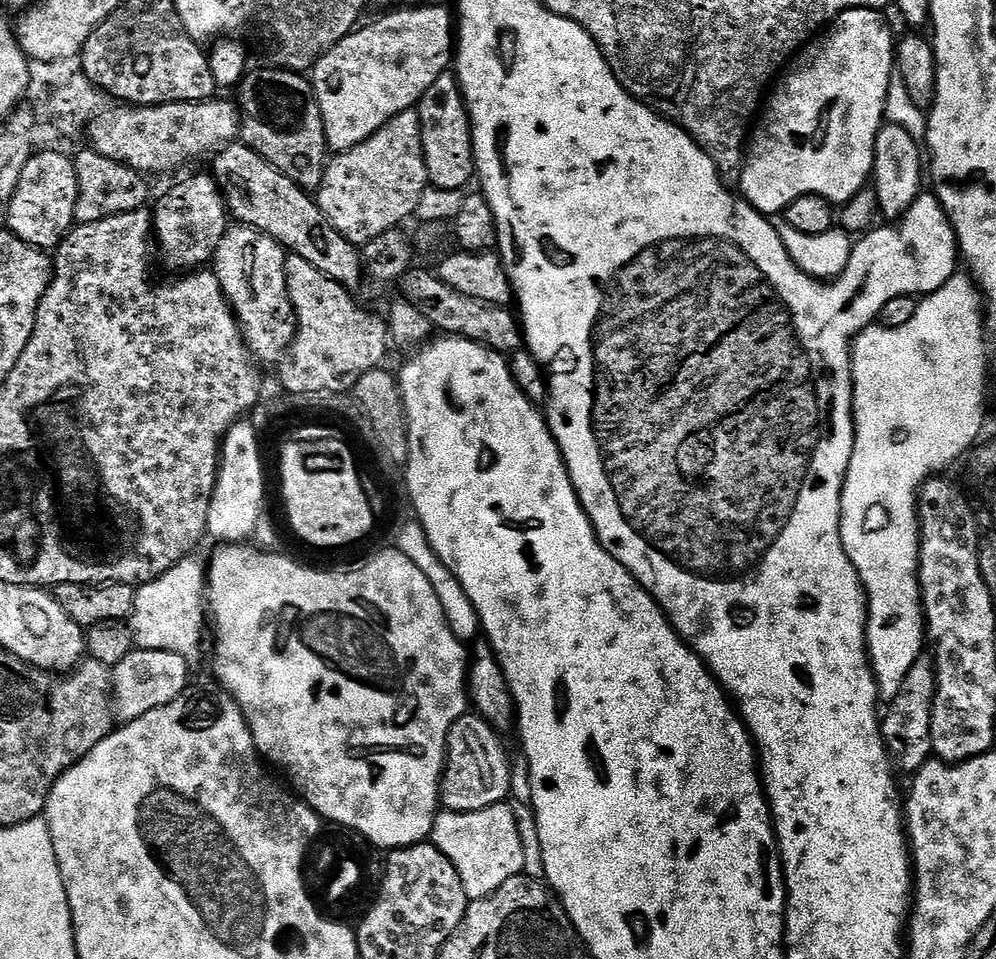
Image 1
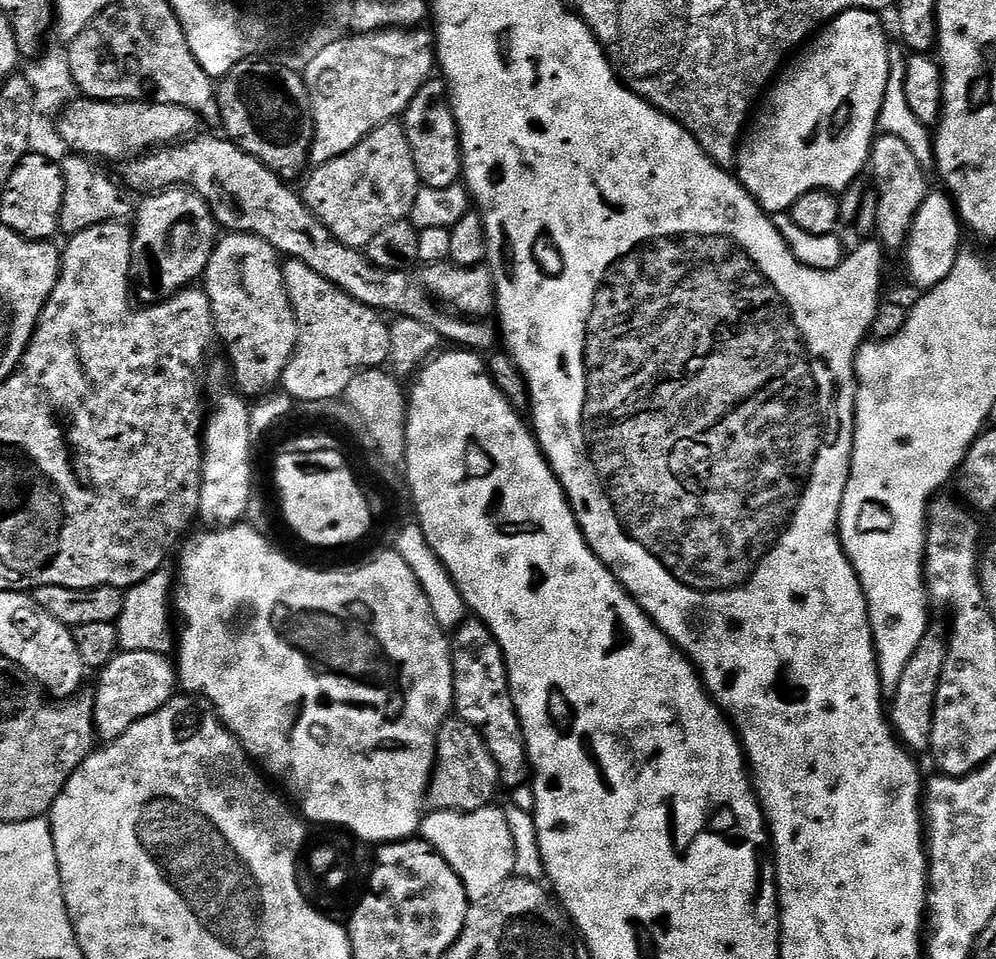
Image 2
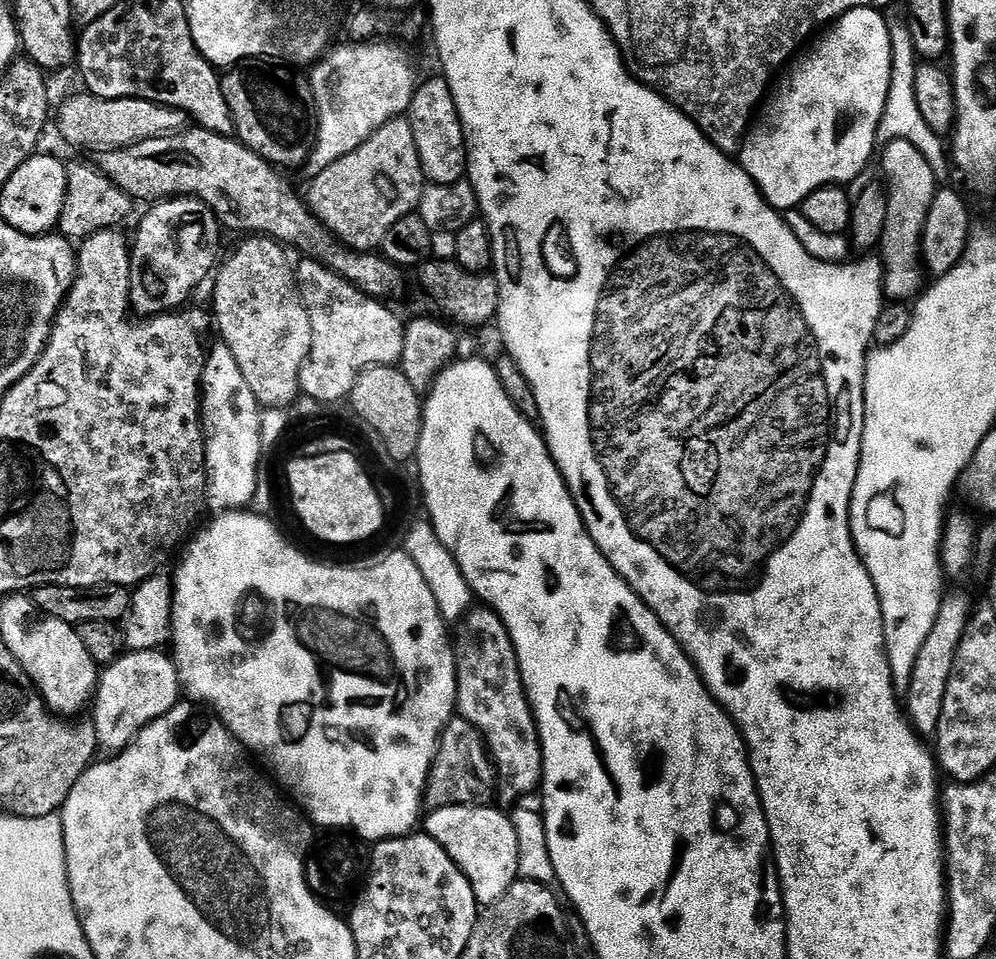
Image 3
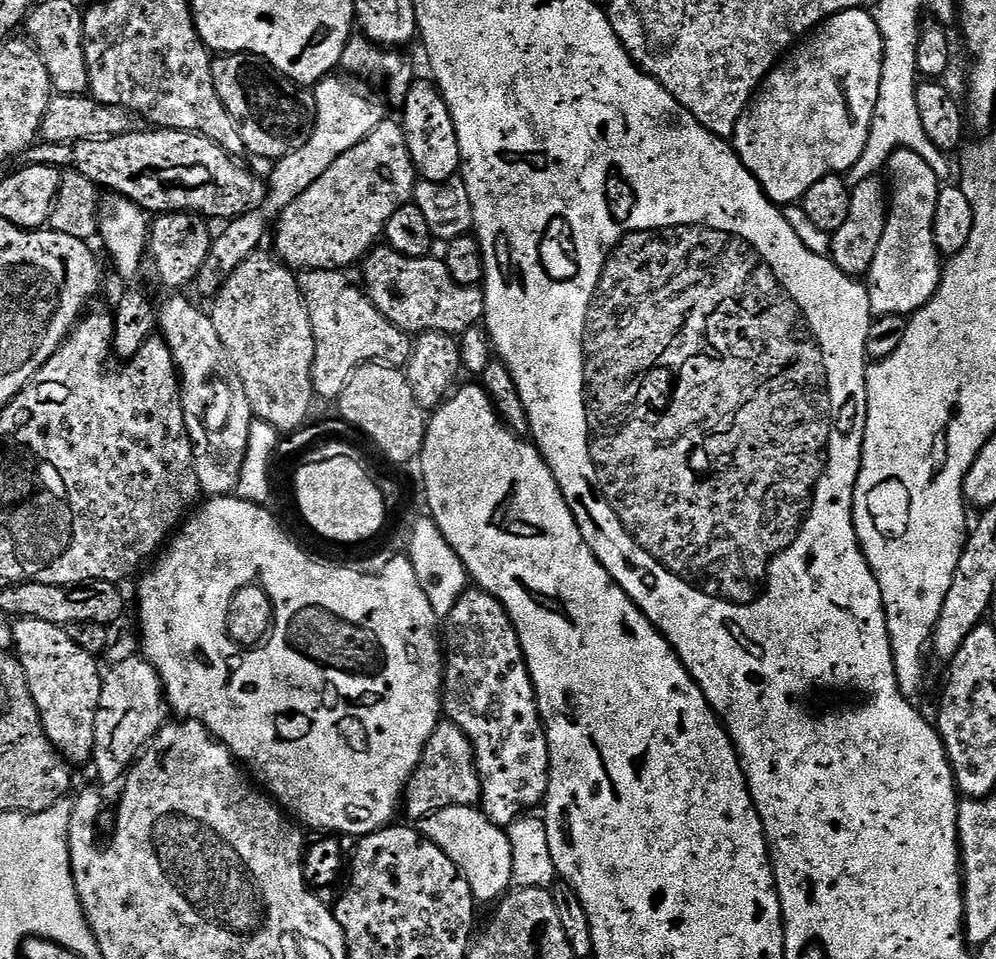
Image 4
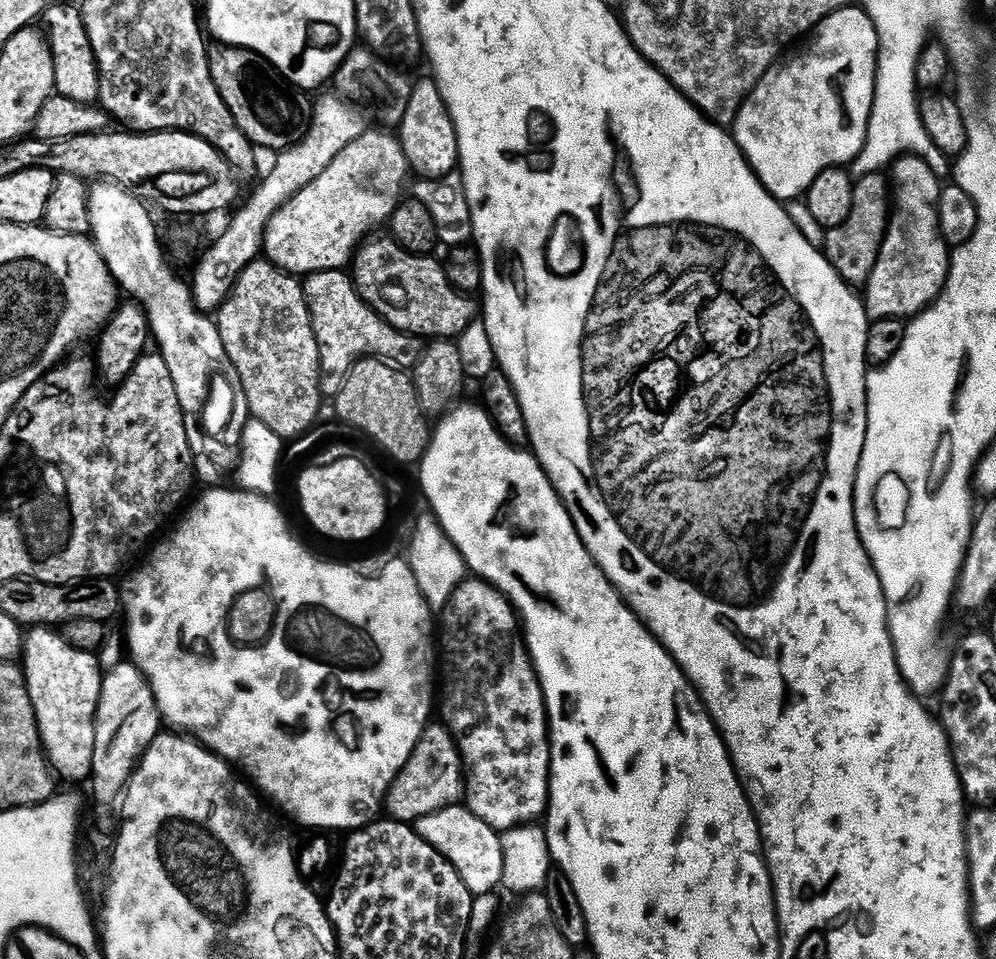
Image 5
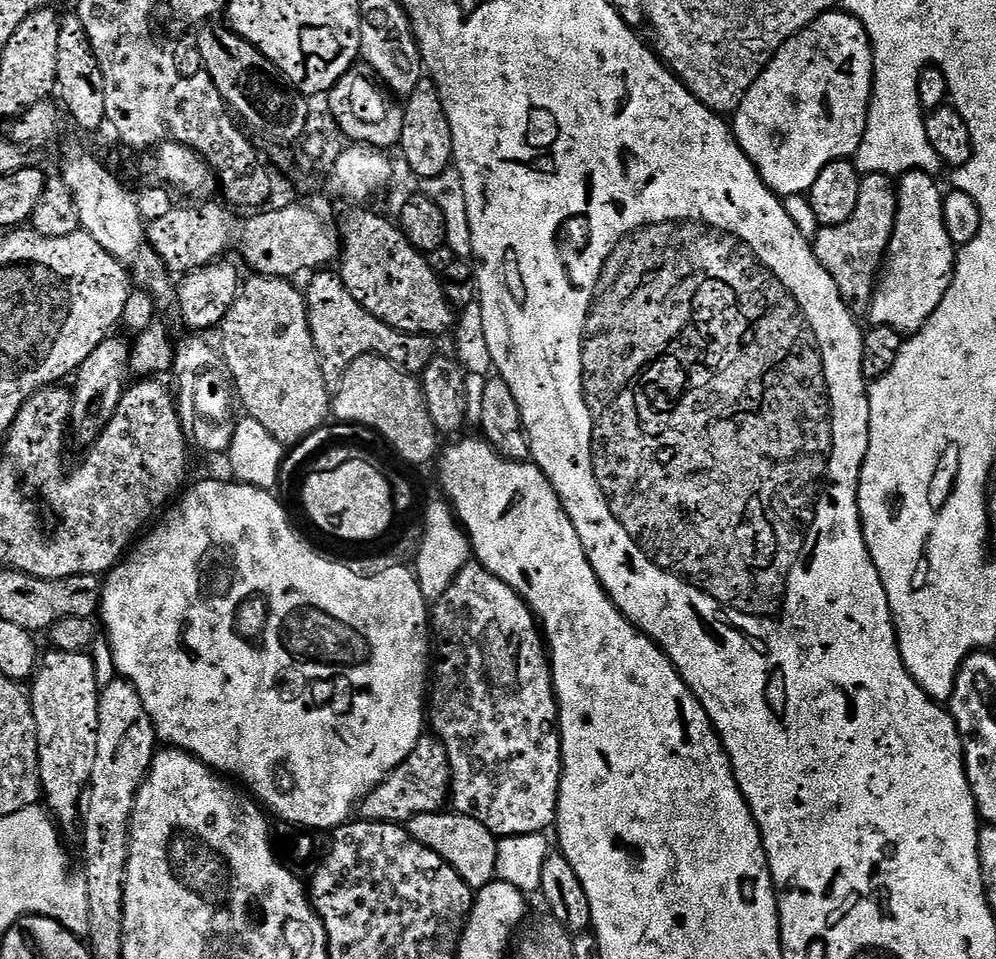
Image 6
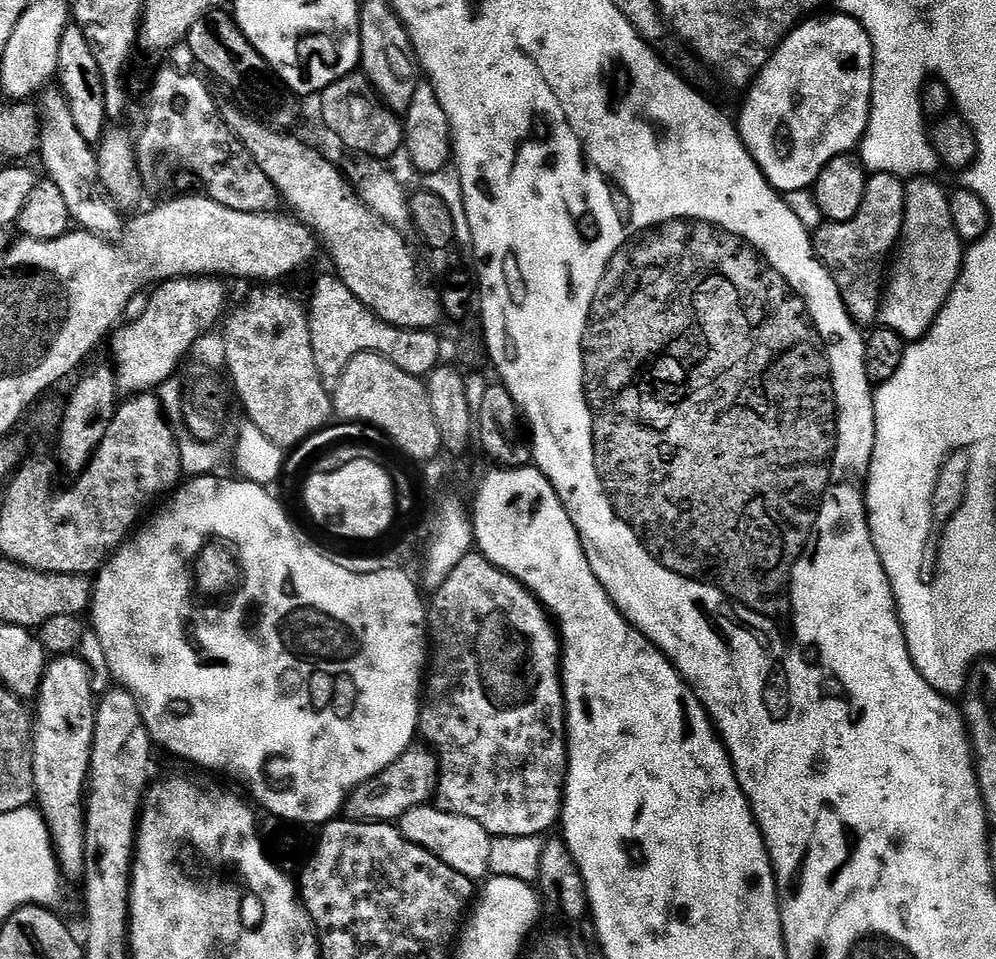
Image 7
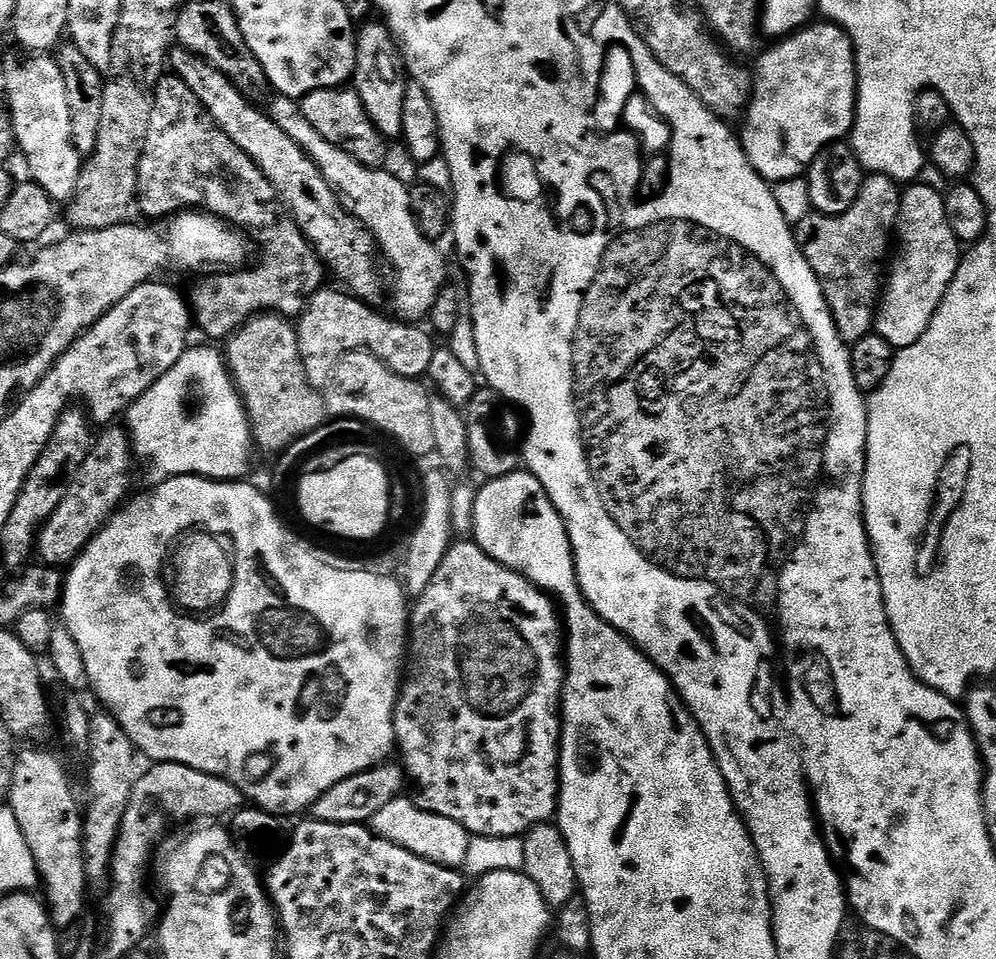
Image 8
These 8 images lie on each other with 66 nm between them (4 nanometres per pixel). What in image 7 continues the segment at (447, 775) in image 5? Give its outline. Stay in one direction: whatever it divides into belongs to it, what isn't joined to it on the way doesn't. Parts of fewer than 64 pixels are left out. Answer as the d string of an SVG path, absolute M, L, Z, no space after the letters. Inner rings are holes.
M410 750L398 758L382 774L370 778L354 789L346 803L346 812L353 820L365 822L396 822L410 810L427 805L435 791L437 762L426 750Z

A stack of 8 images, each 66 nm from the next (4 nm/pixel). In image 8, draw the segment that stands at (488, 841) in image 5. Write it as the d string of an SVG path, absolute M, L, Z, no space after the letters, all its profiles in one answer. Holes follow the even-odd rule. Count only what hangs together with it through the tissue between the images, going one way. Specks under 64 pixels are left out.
M401 798L382 806L370 822L377 836L386 838L422 858L435 864L445 864L448 868L459 869L466 858L470 834L461 824L438 814L430 814L419 808L411 799Z

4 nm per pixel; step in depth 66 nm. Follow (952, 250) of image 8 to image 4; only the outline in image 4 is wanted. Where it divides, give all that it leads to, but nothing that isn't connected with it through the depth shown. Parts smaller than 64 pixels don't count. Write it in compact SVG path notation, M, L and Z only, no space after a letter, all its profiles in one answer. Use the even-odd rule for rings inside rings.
M899 148L892 153L886 165L886 184L890 189L888 196L888 217L886 230L882 230L882 242L878 242L878 254L874 254L874 262L870 266L866 277L866 287L870 300L870 310L873 317L878 316L903 316L911 317L919 308L925 308L934 298L940 285L942 275L942 253L936 244L936 211L938 198L942 187L941 177L918 154L908 148Z

